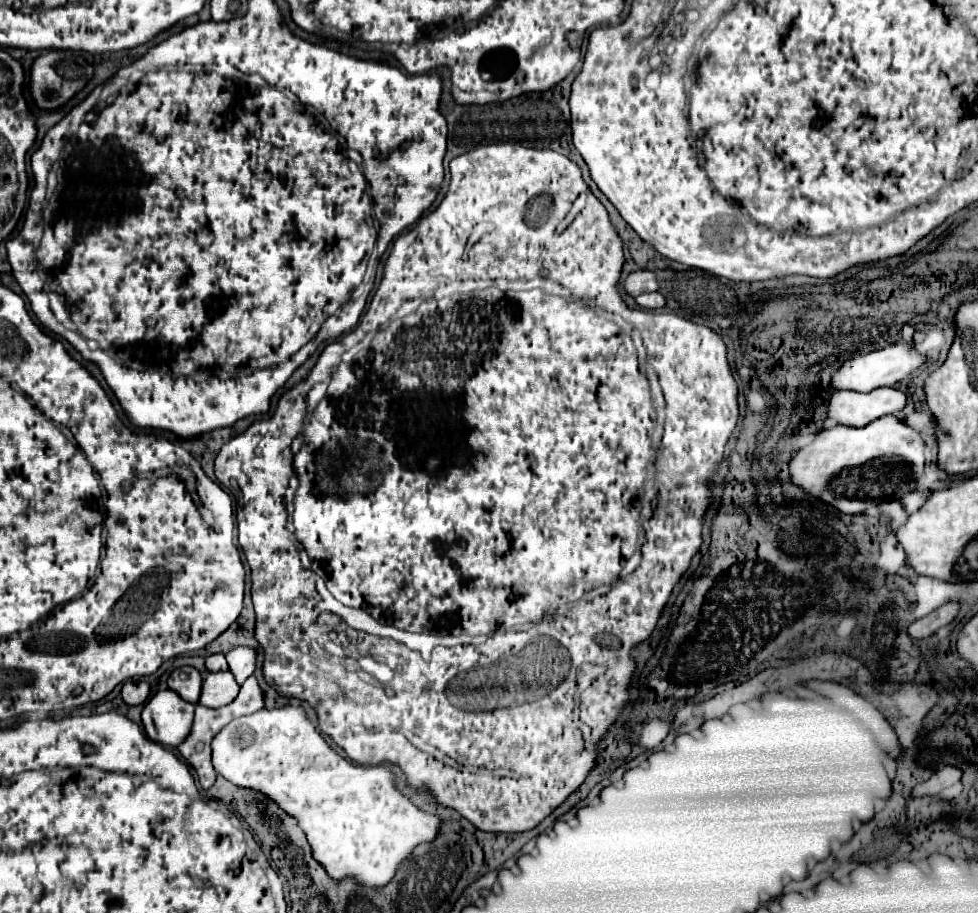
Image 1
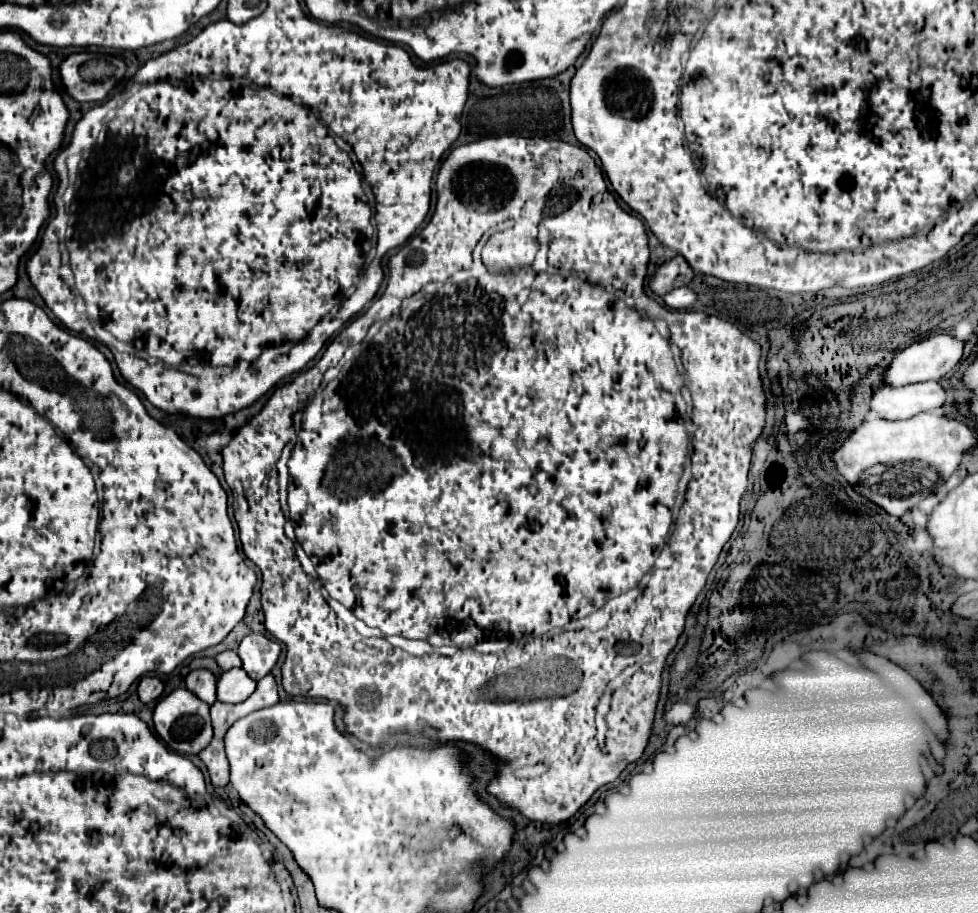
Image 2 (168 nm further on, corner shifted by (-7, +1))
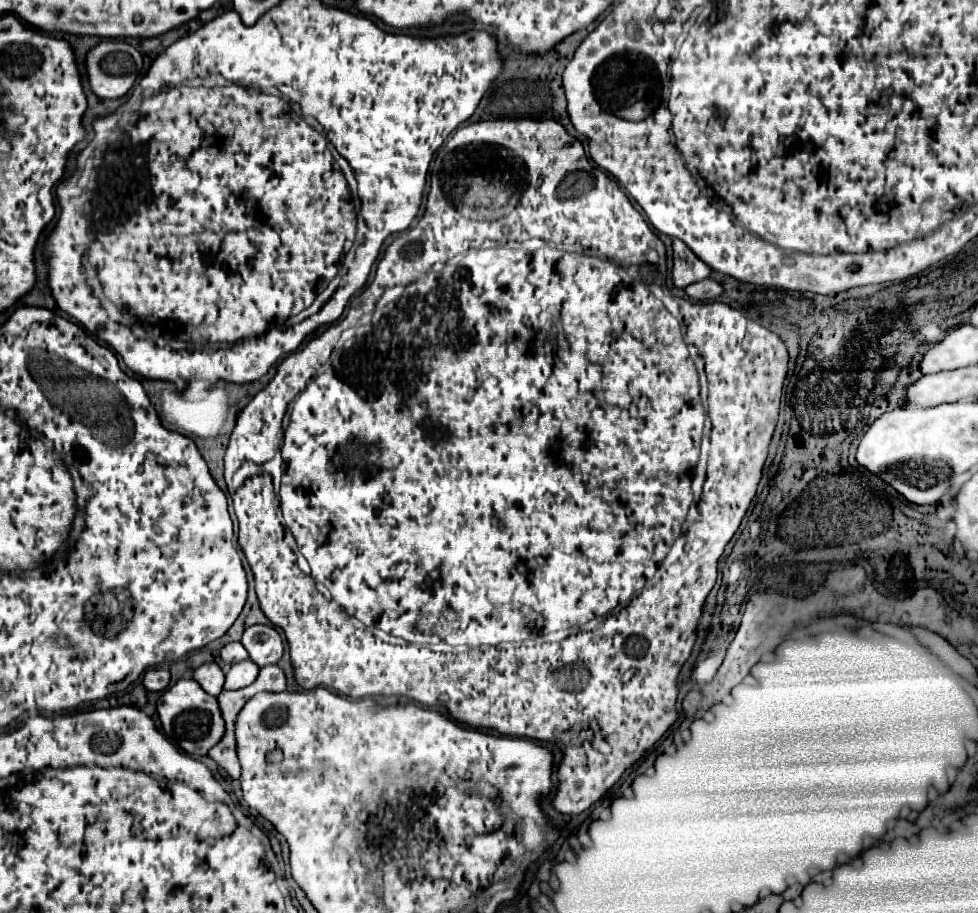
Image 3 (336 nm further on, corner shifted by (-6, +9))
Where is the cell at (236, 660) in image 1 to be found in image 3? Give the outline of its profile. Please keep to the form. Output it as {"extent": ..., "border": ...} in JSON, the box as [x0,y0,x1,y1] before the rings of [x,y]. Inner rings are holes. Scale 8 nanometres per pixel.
{"extent":[241,624,283,666],"border":[[[255,624],[243,632],[241,644],[257,666],[277,664],[283,654],[283,640],[273,626]]]}

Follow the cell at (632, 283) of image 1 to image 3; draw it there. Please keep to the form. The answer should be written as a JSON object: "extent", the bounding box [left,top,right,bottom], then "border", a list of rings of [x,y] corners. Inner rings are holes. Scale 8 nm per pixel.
{"extent":[673,240,713,288],"border":[[[673,240],[673,282],[679,288],[687,288],[693,282],[705,280],[713,270],[699,260],[681,240]]]}

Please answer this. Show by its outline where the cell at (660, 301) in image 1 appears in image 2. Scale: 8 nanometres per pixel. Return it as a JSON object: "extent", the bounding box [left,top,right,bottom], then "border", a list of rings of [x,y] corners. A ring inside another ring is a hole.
{"extent":[662,288,696,310],"border":[[[676,288],[676,290],[670,290],[668,294],[662,296],[664,304],[668,308],[674,308],[674,310],[686,310],[692,306],[692,302],[696,300],[696,294],[690,290],[690,288]]]}

